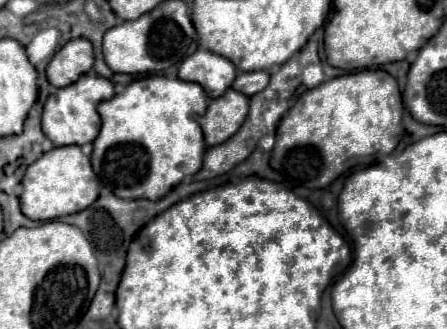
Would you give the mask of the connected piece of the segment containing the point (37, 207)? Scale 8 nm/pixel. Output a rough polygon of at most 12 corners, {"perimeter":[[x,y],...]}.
{"perimeter":[[79,145],[53,147],[23,177],[21,211],[51,221],[99,195]]}

